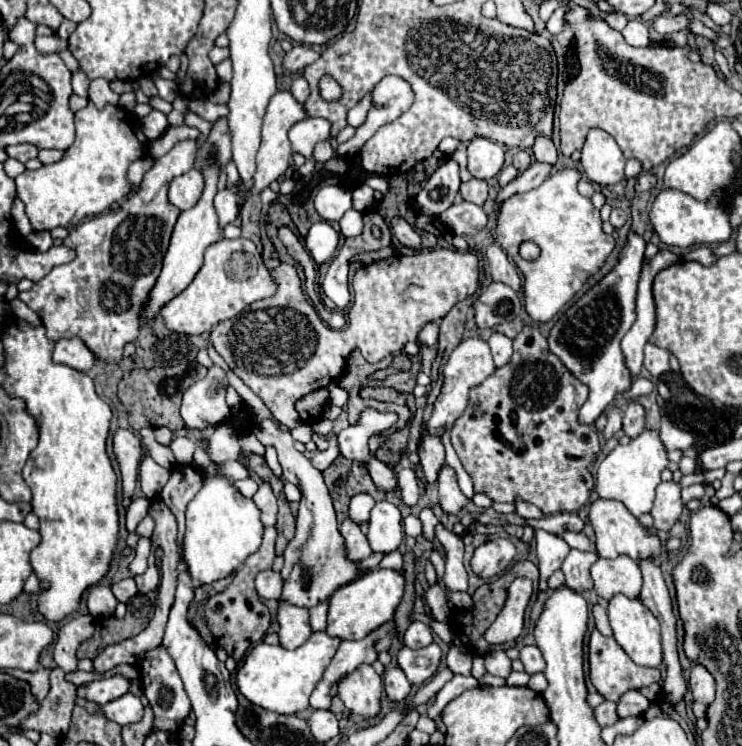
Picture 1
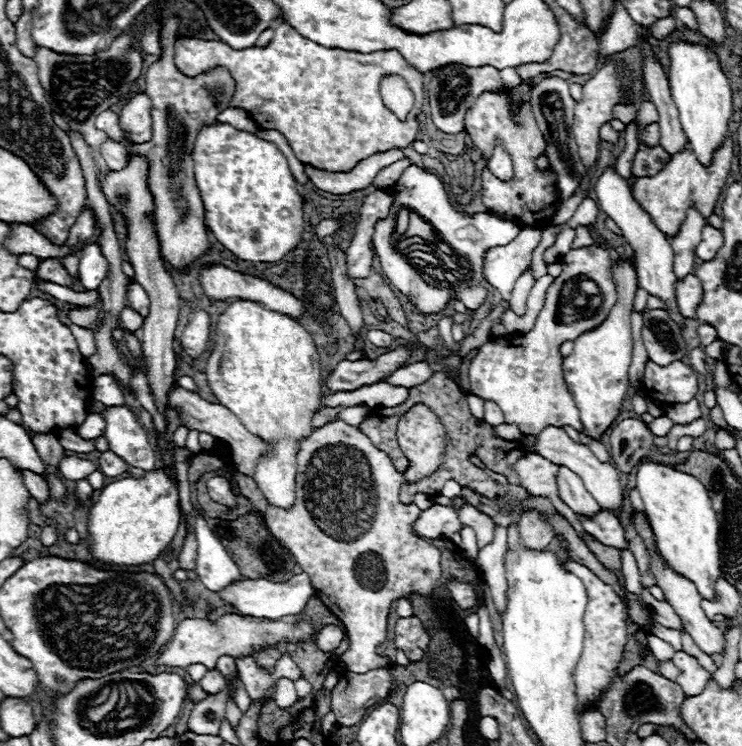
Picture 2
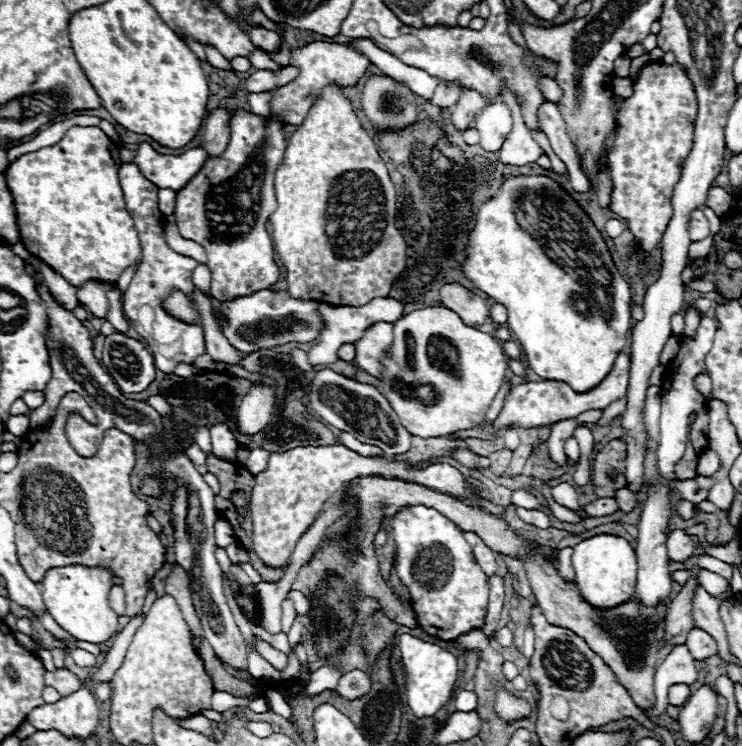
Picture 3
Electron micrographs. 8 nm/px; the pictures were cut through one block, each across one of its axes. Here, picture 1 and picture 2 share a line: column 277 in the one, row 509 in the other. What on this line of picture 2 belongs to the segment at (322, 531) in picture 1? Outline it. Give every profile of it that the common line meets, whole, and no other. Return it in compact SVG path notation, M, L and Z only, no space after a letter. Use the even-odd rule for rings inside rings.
M432 504L430 508L422 510L420 516L416 518L416 522L412 524L412 532L420 538L428 538L428 540L436 540L436 536L452 536L454 532L458 532L460 520L458 514L452 508L440 506L440 504Z

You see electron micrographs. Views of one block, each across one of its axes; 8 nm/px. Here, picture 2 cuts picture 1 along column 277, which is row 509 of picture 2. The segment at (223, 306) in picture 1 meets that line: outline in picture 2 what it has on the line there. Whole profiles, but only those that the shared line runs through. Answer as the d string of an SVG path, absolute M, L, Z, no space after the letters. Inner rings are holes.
M252 300L232 302L220 316L214 336L216 344L206 366L208 386L218 398L218 402L238 416L238 420L248 428L248 432L270 444L270 454L258 458L252 478L262 496L268 500L268 504L288 510L296 502L296 452L300 450L300 440L308 438L314 432L312 418L322 406L320 398L324 384L314 340L290 316L282 312L272 312Z

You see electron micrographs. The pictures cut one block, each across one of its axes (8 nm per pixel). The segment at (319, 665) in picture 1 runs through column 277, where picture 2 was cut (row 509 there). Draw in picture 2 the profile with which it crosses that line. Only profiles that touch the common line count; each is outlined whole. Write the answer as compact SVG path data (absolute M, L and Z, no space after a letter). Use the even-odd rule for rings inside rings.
M644 464L638 470L638 492L644 502L648 524L668 566L694 582L704 600L716 598L716 580L722 576L718 554L718 520L706 488L690 474L672 470L664 464Z

